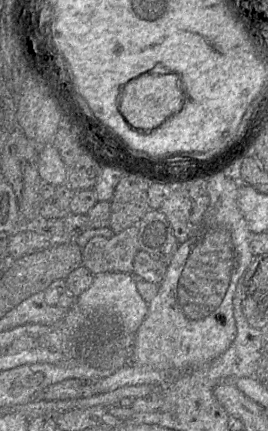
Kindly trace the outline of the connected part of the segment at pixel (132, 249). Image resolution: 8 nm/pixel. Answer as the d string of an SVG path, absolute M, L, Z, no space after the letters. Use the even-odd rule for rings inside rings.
M134 224L112 237L91 238L82 247L82 265L93 275L103 272L132 273L138 251L138 224Z

